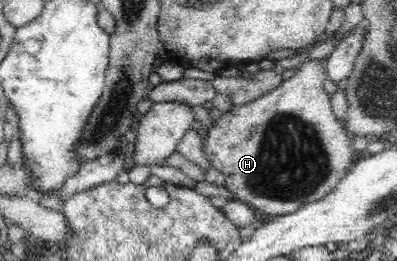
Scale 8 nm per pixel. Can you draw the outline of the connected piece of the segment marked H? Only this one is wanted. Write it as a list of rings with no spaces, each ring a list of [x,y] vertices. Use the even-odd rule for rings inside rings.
[[[310,60],[305,61],[297,70],[296,74],[291,78],[284,80],[278,87],[267,91],[257,97],[250,103],[233,106],[233,108],[225,114],[220,114],[218,120],[215,121],[215,126],[209,127],[206,132],[206,138],[202,142],[202,150],[204,150],[204,156],[208,160],[208,163],[218,169],[220,173],[224,174],[225,187],[228,188],[234,195],[234,199],[247,204],[252,207],[257,214],[276,215],[282,216],[300,209],[306,203],[312,203],[322,199],[326,194],[330,193],[339,180],[345,177],[346,172],[350,169],[350,166],[355,162],[355,152],[352,147],[352,136],[347,131],[343,120],[338,119],[336,114],[332,111],[332,104],[330,103],[329,93],[323,88],[324,81],[327,79],[327,71],[325,68],[325,62],[322,60]]]

